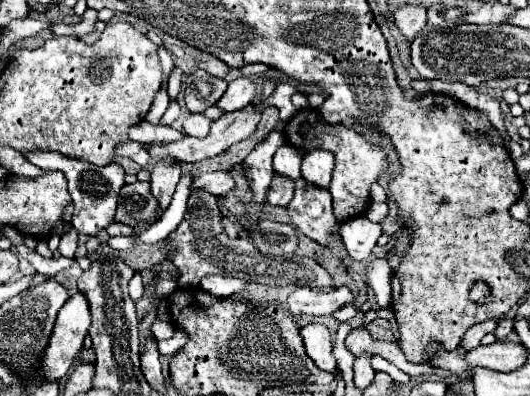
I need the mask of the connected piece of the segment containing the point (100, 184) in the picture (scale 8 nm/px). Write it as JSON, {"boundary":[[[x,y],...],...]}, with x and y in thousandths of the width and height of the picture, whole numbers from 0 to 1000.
{"boundary":[[[43,381],[43,396],[77,422],[81,432],[115,432],[126,452],[126,467],[130,467],[130,492],[134,492],[134,513],[138,513],[138,573],[172,598],[172,593],[183,593],[191,578],[198,578],[209,558],[213,558],[213,543],[217,543],[217,513],[221,513],[221,497],[225,497],[225,482],[228,472],[236,467],[236,432],[217,417],[217,412],[206,412],[198,422],[187,422],[187,417],[175,417],[175,412],[164,412],[157,402],[145,402],[145,396],[126,396],[126,391],[115,391],[115,386],[104,386],[104,381]]]}

